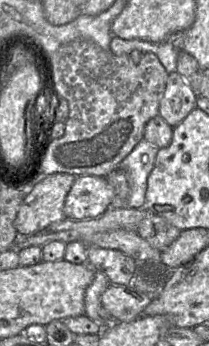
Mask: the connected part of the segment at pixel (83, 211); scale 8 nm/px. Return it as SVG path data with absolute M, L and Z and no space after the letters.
M76 177L64 204L66 218L88 220L101 216L114 199L114 188L105 177Z

